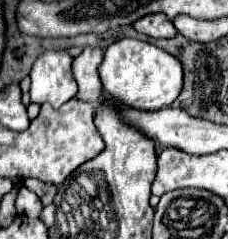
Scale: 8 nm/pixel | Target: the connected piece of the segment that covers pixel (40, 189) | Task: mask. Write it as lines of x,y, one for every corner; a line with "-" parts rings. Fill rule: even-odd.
28,177
28,179
24,181
24,185
26,185
30,191
34,191
34,193
42,199
44,205
50,205
50,203
54,201
54,197
56,197
56,191
58,191
58,185
50,185
50,183
44,183
44,181
40,181
40,179
32,179
32,177

